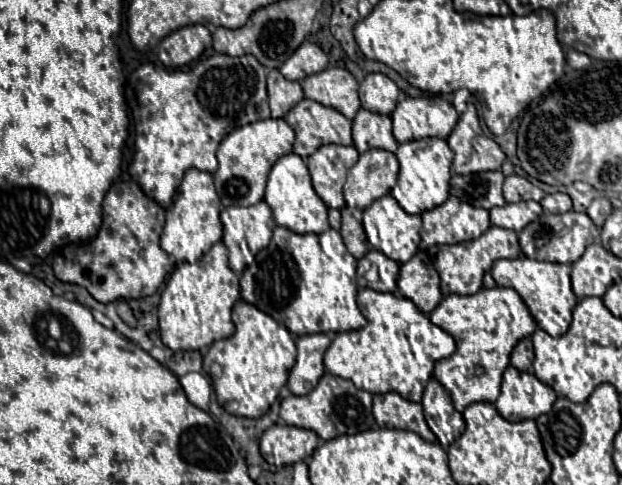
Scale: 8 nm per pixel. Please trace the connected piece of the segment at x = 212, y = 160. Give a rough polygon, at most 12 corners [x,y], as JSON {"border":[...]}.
{"border":[[216,53],[130,75],[130,173],[164,209],[226,133],[270,117],[266,69]]}

